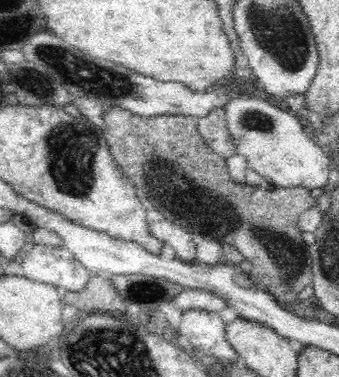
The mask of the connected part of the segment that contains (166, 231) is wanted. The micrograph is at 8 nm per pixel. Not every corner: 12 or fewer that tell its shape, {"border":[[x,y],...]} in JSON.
{"border":[[171,220],[150,222],[158,240],[175,250],[176,258],[196,261],[192,234]]}

